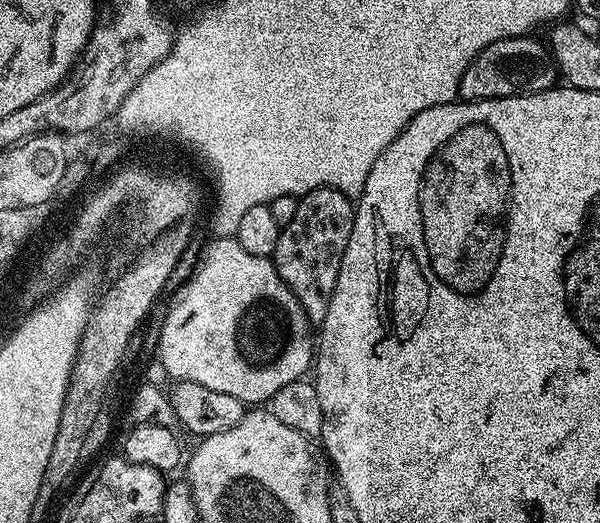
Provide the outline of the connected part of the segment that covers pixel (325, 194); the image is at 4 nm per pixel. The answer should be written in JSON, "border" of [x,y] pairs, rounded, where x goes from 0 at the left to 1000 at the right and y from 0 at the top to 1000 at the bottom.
{"border":[[[532,356],[498,380],[490,421],[472,432],[463,451],[463,474],[457,488],[460,518],[470,535],[477,535],[490,566],[497,566],[515,618],[538,620],[543,612],[550,566],[557,558],[570,489],[583,459],[588,415],[588,380],[547,356]]]}

